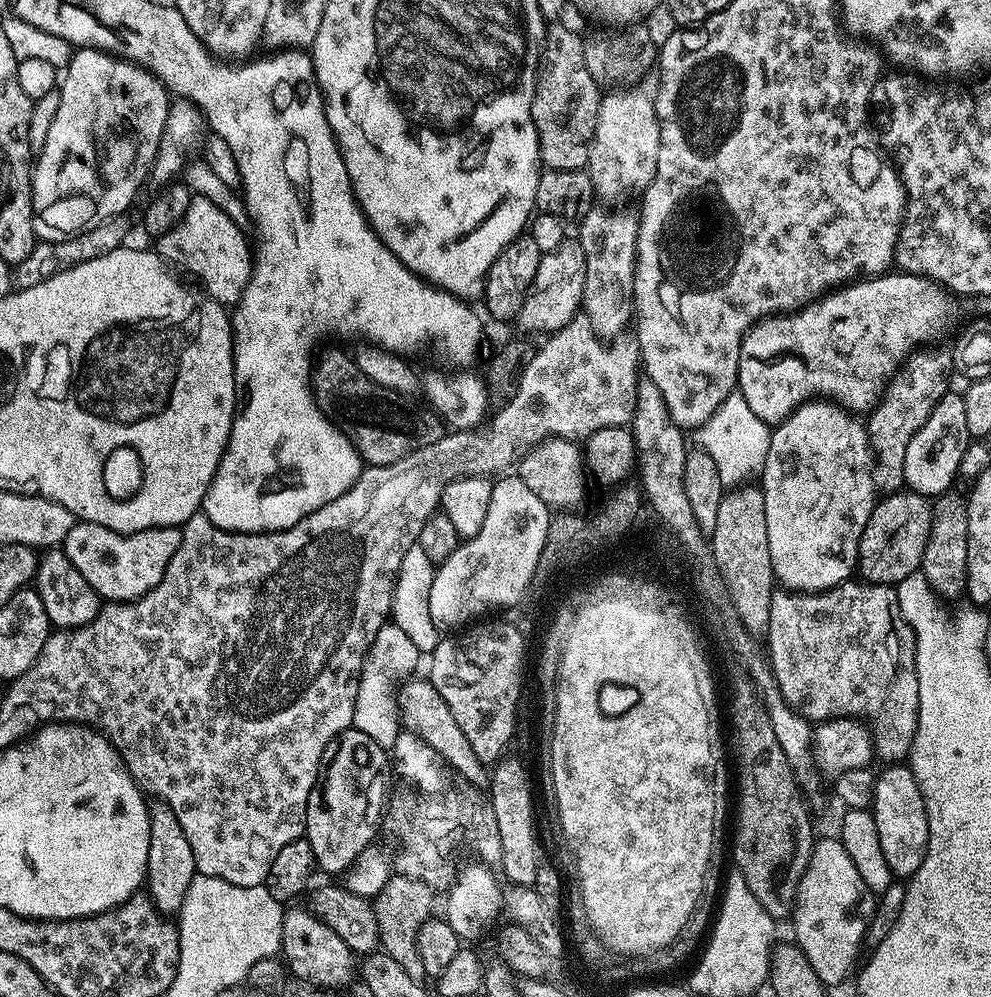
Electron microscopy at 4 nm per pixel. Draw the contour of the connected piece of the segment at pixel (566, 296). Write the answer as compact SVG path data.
M565 238L562 246L553 252L545 252L538 262L534 282L524 296L524 304L516 311L514 324L524 332L551 334L568 324L581 311L586 282L586 258L582 254L579 239Z

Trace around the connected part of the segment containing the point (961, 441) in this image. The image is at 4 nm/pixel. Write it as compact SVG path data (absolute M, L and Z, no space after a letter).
M949 390L944 397L930 410L926 422L914 438L910 438L910 446L906 446L904 459L904 482L911 491L929 498L939 498L949 491L956 476L961 475L962 458L966 454L970 437L966 426L966 406L964 397L959 391Z

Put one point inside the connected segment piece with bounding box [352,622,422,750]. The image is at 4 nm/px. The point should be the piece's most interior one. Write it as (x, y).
(391, 655)

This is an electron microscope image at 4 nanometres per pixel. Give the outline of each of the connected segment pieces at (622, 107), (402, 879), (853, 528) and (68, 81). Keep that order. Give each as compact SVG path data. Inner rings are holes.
M637 83L635 86L620 86L601 99L598 106L598 126L594 130L592 143L588 145L587 174L592 179L592 190L597 197L624 196L627 192L639 193L648 187L658 166L660 145L660 123L656 117L656 101L653 85Z
M393 874L386 886L374 898L372 909L378 918L378 934L382 952L394 958L403 970L406 970L412 979L423 981L422 957L418 955L418 932L433 915L432 912L433 885L422 881L415 876Z
M813 398L807 404L801 404L780 424L772 428L772 441L770 442L770 454L766 454L766 462L762 473L762 487L764 489L764 501L766 502L766 539L770 542L770 566L772 575L780 580L785 589L794 592L827 592L829 588L837 588L839 584L851 581L858 565L858 546L862 542L862 534L870 522L872 513L876 511L878 495L878 480L874 475L874 455L872 446L868 441L868 429L865 421L859 415L853 414L847 408L827 399Z
M80 48L73 51L72 58L68 62L67 68L63 69L62 79L58 84L61 102L58 112L51 123L50 134L46 137L45 145L35 157L34 167L30 172L30 183L32 186L32 211L33 219L32 229L35 230L37 237L41 241L60 242L72 239L96 229L116 217L119 212L124 212L132 204L132 199L136 196L136 191L144 184L144 179L149 179L152 171L152 163L156 160L159 150L159 139L162 138L163 128L166 126L167 114L170 109L170 92L164 87L164 83L153 76L146 68L141 68L139 64L127 59L121 58L110 52L101 52L99 48Z

